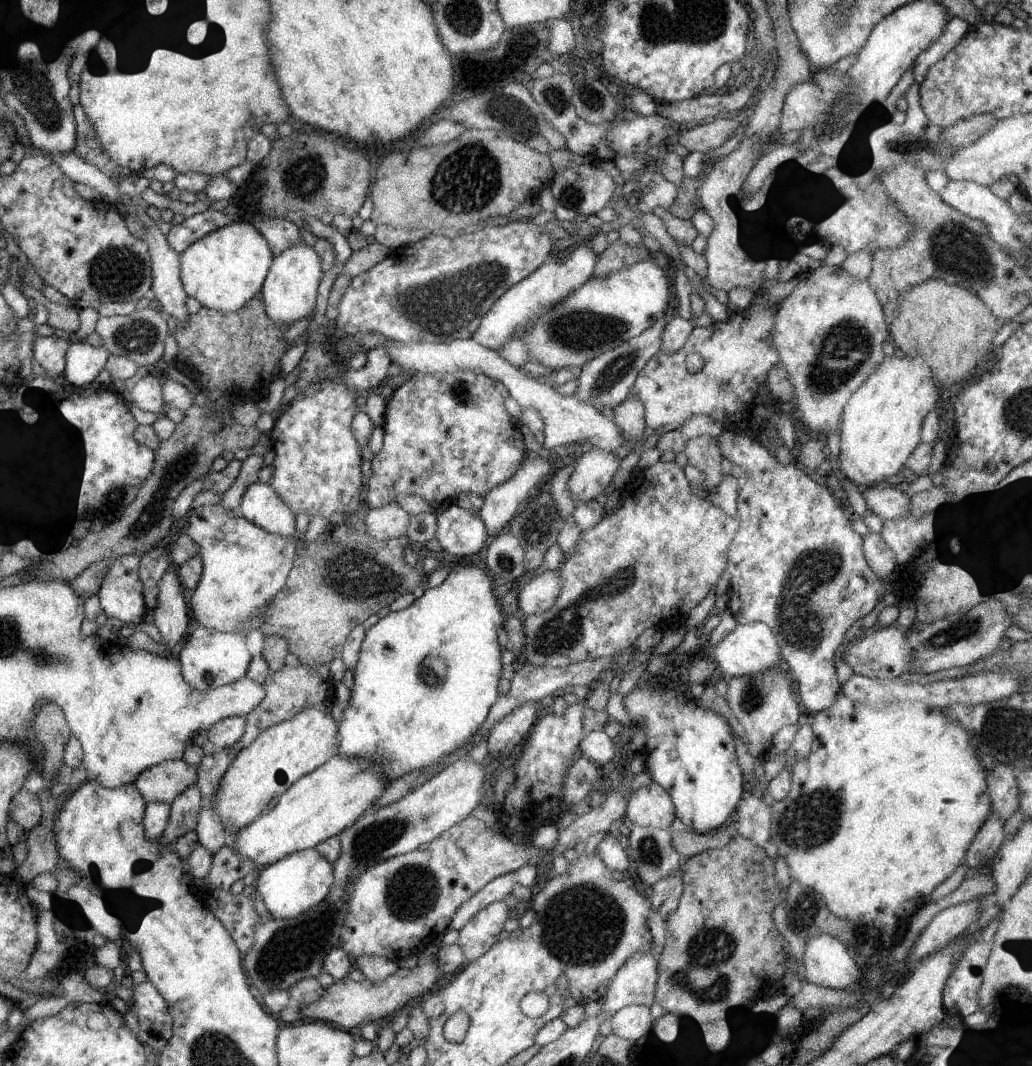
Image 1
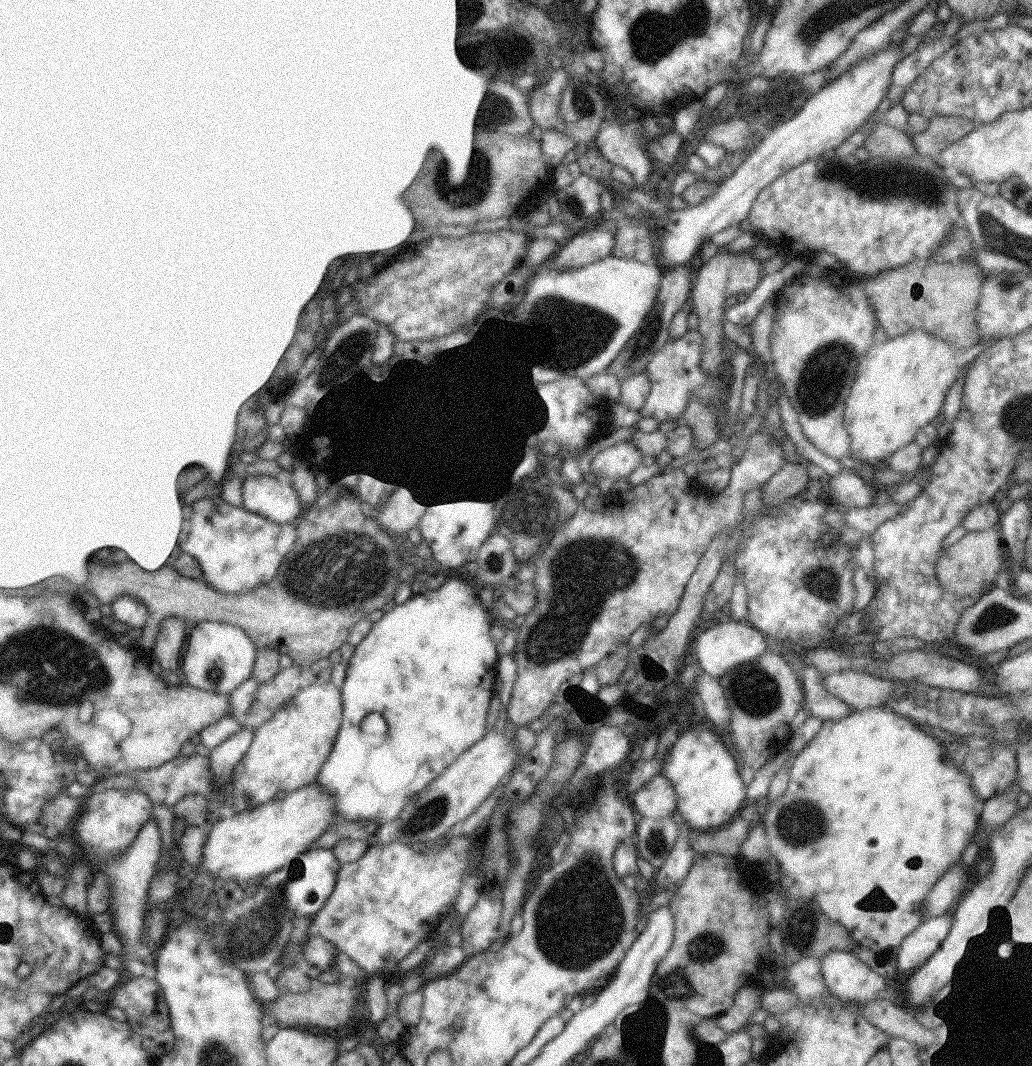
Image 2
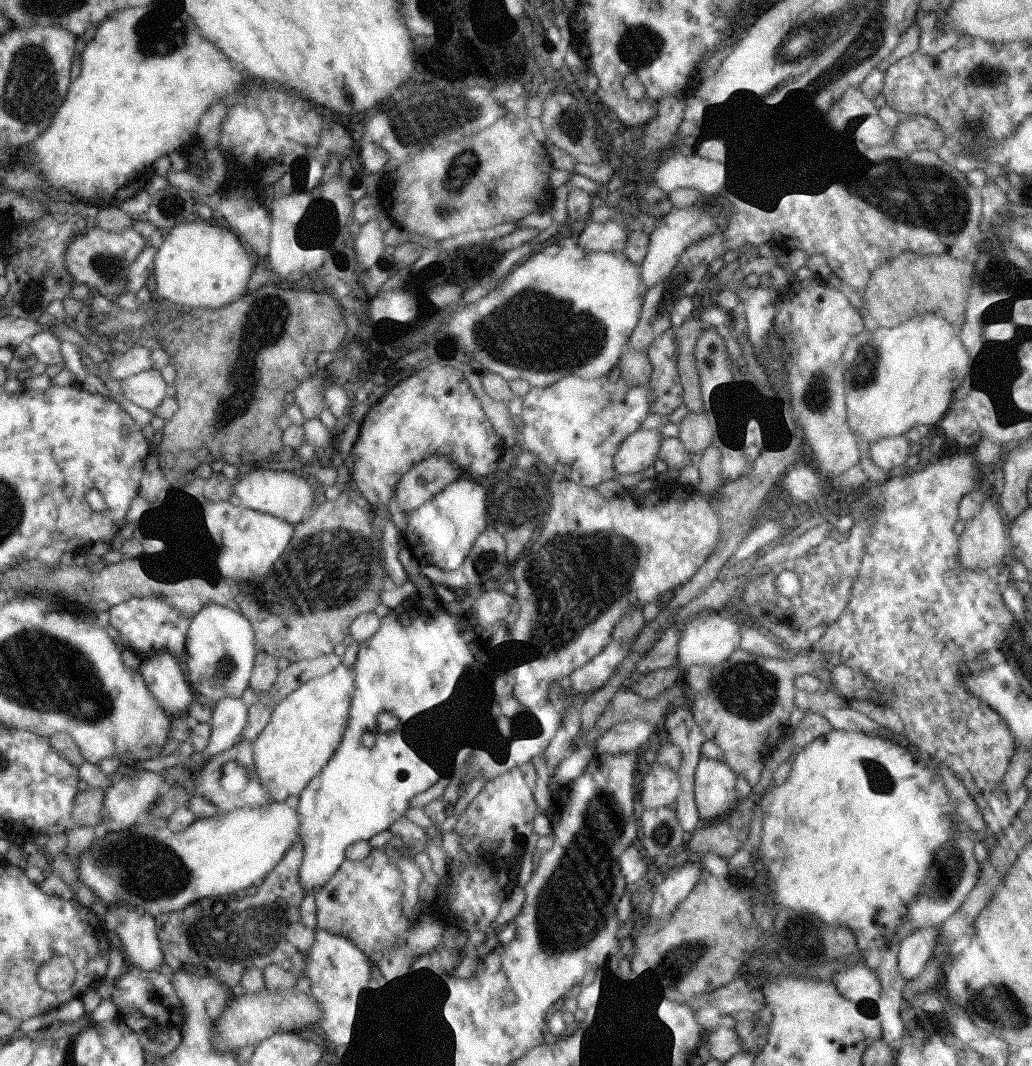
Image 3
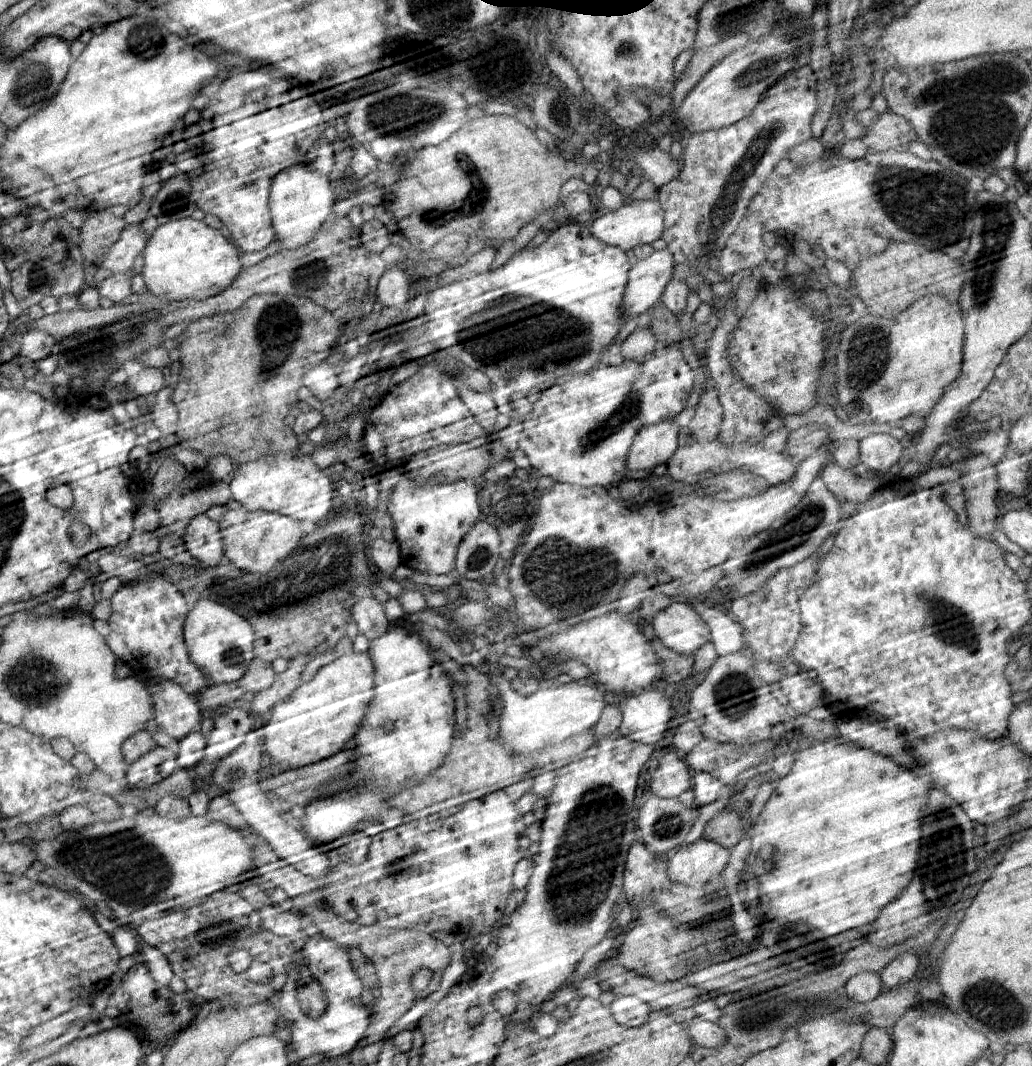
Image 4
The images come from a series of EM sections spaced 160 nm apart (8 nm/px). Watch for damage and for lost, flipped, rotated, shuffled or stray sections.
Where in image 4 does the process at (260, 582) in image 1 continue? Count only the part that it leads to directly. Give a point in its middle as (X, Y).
(256, 542)

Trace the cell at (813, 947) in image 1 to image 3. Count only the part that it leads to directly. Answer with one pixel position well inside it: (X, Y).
(858, 984)

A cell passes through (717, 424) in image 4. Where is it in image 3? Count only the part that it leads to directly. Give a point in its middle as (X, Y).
(696, 434)

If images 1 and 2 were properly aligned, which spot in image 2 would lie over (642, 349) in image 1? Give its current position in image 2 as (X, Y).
(642, 349)

